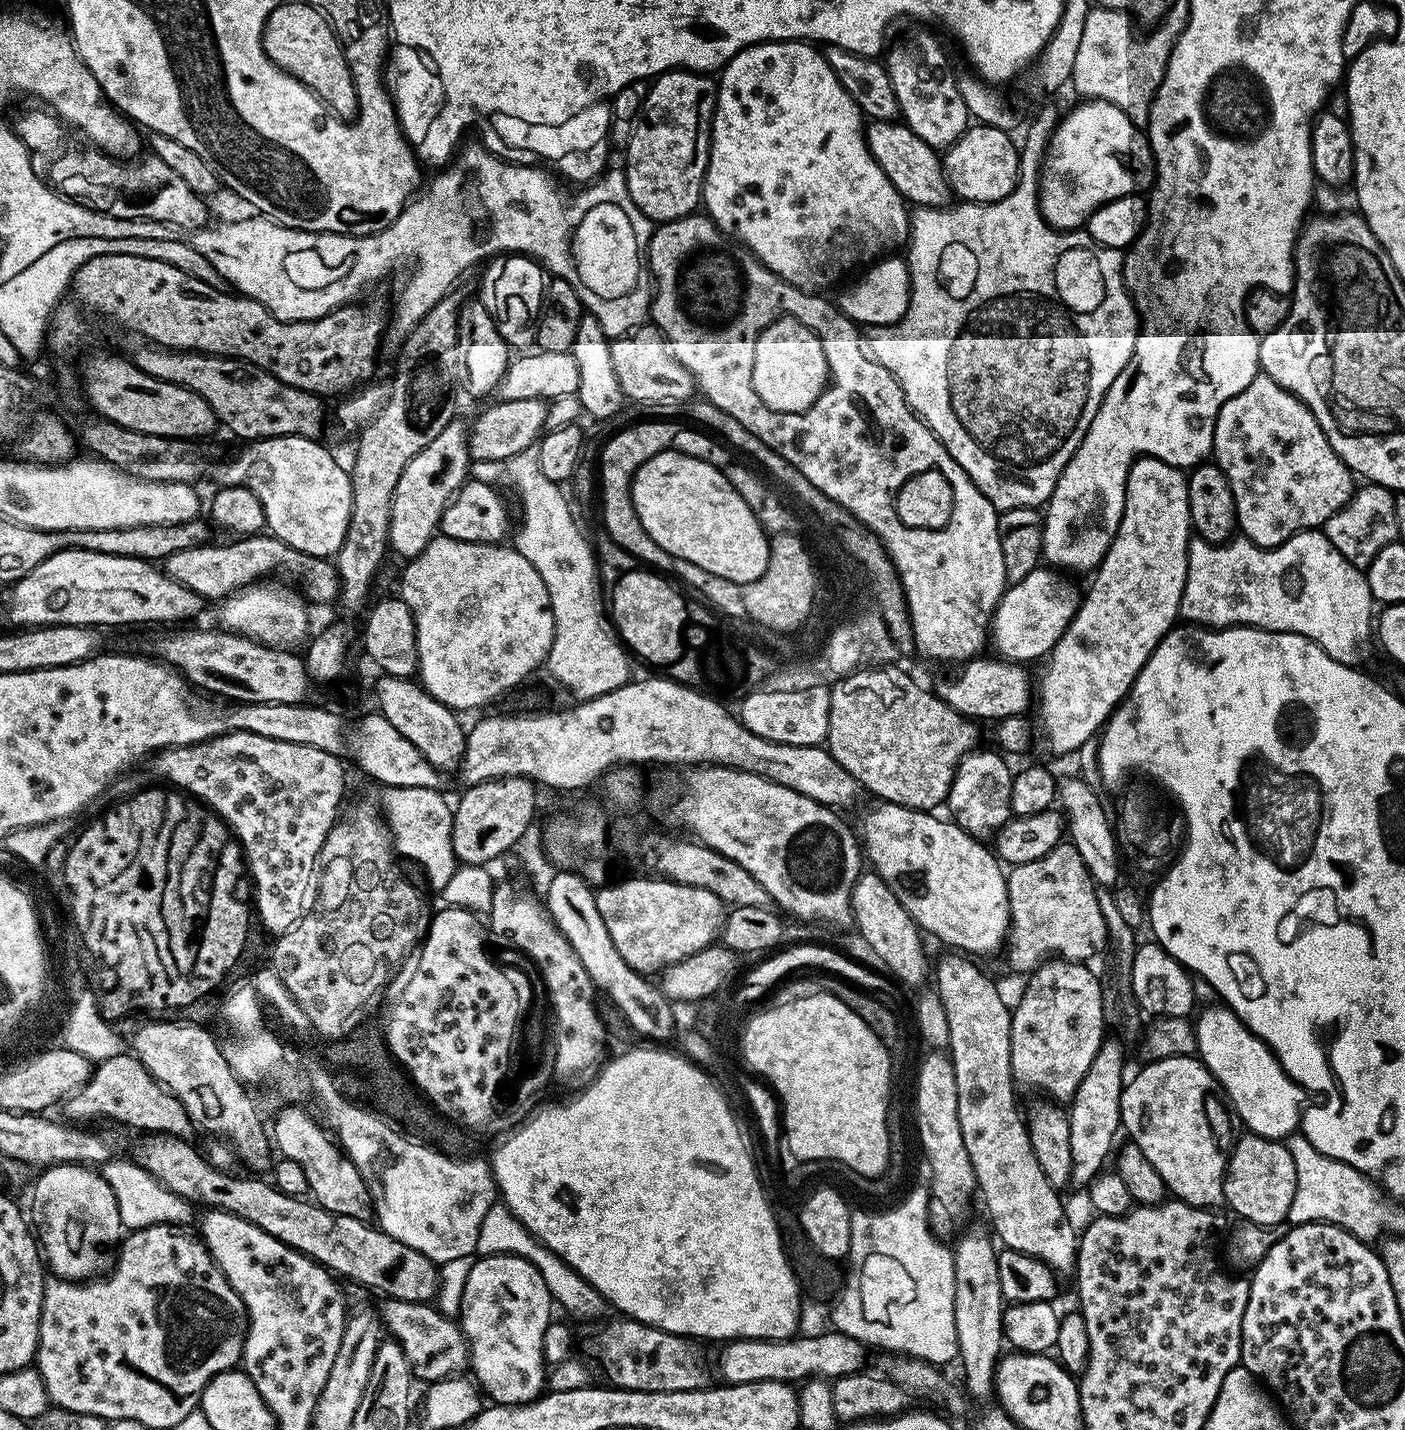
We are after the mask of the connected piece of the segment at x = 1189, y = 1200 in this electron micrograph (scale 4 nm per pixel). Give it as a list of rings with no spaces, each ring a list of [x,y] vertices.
[[[1195,1055],[1172,1056],[1153,1059],[1124,1085],[1120,1099],[1120,1123],[1128,1131],[1127,1139],[1146,1154],[1146,1159],[1158,1174],[1162,1174],[1165,1189],[1175,1199],[1195,1208],[1219,1209],[1224,1204],[1224,1177],[1226,1175],[1226,1152],[1220,1149],[1208,1112],[1204,1109],[1204,1095],[1217,1091],[1218,1085],[1210,1070]]]

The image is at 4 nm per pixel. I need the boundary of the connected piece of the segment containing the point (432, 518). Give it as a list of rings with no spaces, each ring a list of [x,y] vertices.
[[[454,418],[446,430],[442,430],[442,434],[438,434],[438,438],[434,438],[426,450],[410,458],[410,466],[402,470],[402,478],[398,478],[398,490],[394,490],[394,502],[390,510],[388,542],[393,553],[397,552],[403,558],[417,556],[437,535],[446,506],[470,476],[469,435],[469,425],[463,424],[460,418]]]

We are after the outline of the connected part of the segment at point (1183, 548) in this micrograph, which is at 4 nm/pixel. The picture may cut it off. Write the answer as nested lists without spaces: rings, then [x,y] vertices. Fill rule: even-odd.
[[[1141,456],[1136,459],[1132,464],[1130,474],[1126,478],[1126,498],[1124,499],[1124,509],[1122,510],[1122,522],[1114,534],[1114,542],[1110,542],[1102,562],[1094,569],[1094,575],[1091,577],[1091,579],[1093,578],[1092,585],[1089,586],[1088,592],[1086,588],[1086,591],[1083,593],[1080,609],[1074,614],[1070,626],[1066,626],[1062,638],[1058,638],[1058,642],[1043,661],[1043,664],[1045,664],[1044,669],[1040,672],[1040,680],[1038,676],[1034,684],[1034,712],[1036,708],[1036,716],[1040,719],[1040,726],[1038,722],[1038,732],[1039,735],[1040,732],[1044,735],[1044,740],[1048,743],[1048,748],[1054,755],[1068,756],[1071,752],[1078,751],[1092,735],[1093,739],[1103,729],[1104,725],[1108,723],[1108,719],[1112,716],[1113,710],[1122,703],[1125,696],[1131,693],[1136,675],[1142,670],[1142,666],[1146,666],[1150,654],[1154,654],[1154,650],[1162,642],[1164,635],[1177,623],[1180,614],[1180,603],[1182,602],[1182,590],[1186,586],[1188,549],[1193,539],[1194,533],[1192,531],[1192,519],[1190,518],[1187,475],[1181,469],[1170,466],[1161,460],[1155,460],[1153,456]]]

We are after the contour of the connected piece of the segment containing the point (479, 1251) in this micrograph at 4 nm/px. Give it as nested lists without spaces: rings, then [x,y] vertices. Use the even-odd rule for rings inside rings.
[[[495,1203],[486,1212],[486,1216],[480,1224],[475,1253],[479,1257],[510,1255],[526,1258],[542,1274],[553,1301],[574,1316],[588,1318],[596,1315],[601,1306],[604,1306],[603,1297],[600,1297],[594,1288],[586,1283],[564,1260],[558,1258],[548,1247],[530,1235],[529,1231],[512,1215],[512,1212],[501,1203]]]

